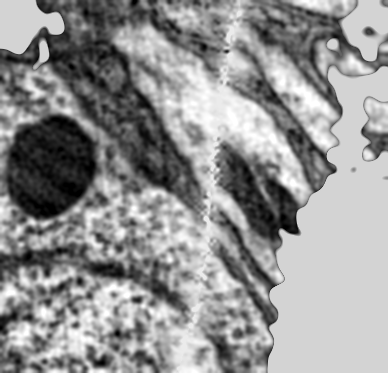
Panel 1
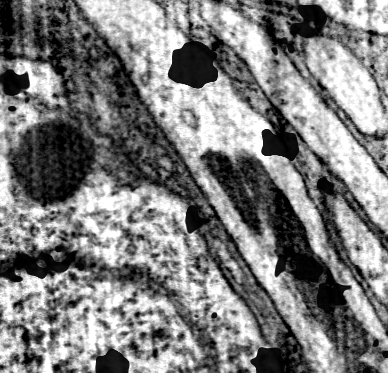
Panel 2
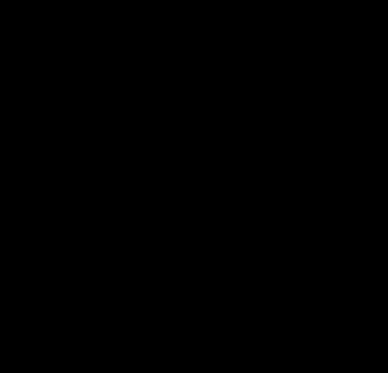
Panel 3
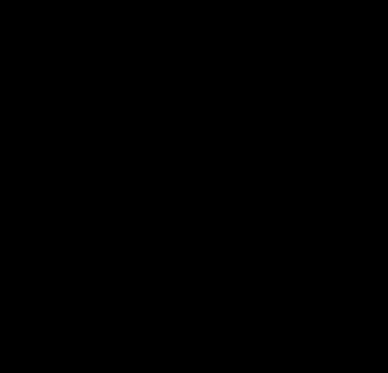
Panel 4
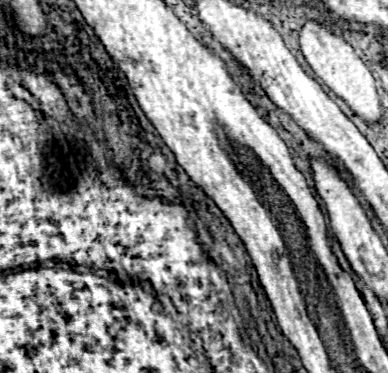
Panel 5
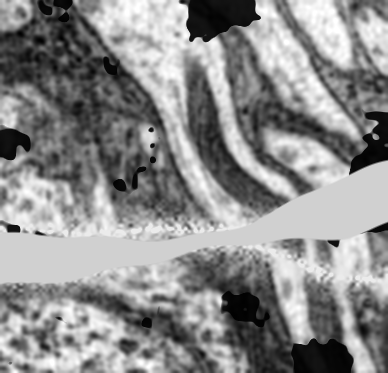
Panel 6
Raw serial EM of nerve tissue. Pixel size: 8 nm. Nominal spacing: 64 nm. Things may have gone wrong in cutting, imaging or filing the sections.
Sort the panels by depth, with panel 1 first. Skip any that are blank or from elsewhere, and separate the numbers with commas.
1, 2, 5, 6

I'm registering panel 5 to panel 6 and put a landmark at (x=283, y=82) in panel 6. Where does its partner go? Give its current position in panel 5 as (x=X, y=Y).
(x=304, y=108)

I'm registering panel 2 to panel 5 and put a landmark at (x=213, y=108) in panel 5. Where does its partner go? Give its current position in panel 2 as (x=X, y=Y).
(x=211, y=104)

